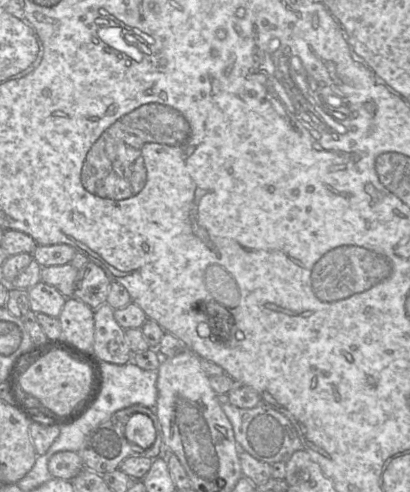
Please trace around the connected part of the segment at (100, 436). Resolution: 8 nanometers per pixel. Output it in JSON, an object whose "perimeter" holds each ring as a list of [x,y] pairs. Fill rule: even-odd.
{"perimeter":[[[134,404],[127,408],[116,411],[107,421],[102,422],[95,427],[86,436],[80,450],[77,452],[83,461],[84,468],[94,471],[98,474],[105,474],[118,469],[121,463],[128,457],[148,457],[152,460],[160,457],[164,452],[163,432],[155,409],[150,409],[141,404]],[[135,413],[143,413],[151,418],[156,430],[156,439],[154,444],[144,449],[138,445],[132,444],[125,436],[125,426],[130,417]]]}

